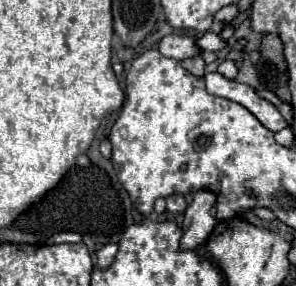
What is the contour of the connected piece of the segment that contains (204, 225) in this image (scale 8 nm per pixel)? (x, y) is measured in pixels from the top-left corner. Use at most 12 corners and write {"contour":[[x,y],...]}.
{"contour":[[195,194],[183,220],[183,250],[195,250],[213,232],[217,194]]}

